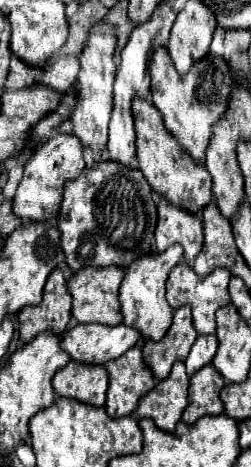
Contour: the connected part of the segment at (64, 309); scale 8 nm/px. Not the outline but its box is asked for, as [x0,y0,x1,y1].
[18,267,70,343]

